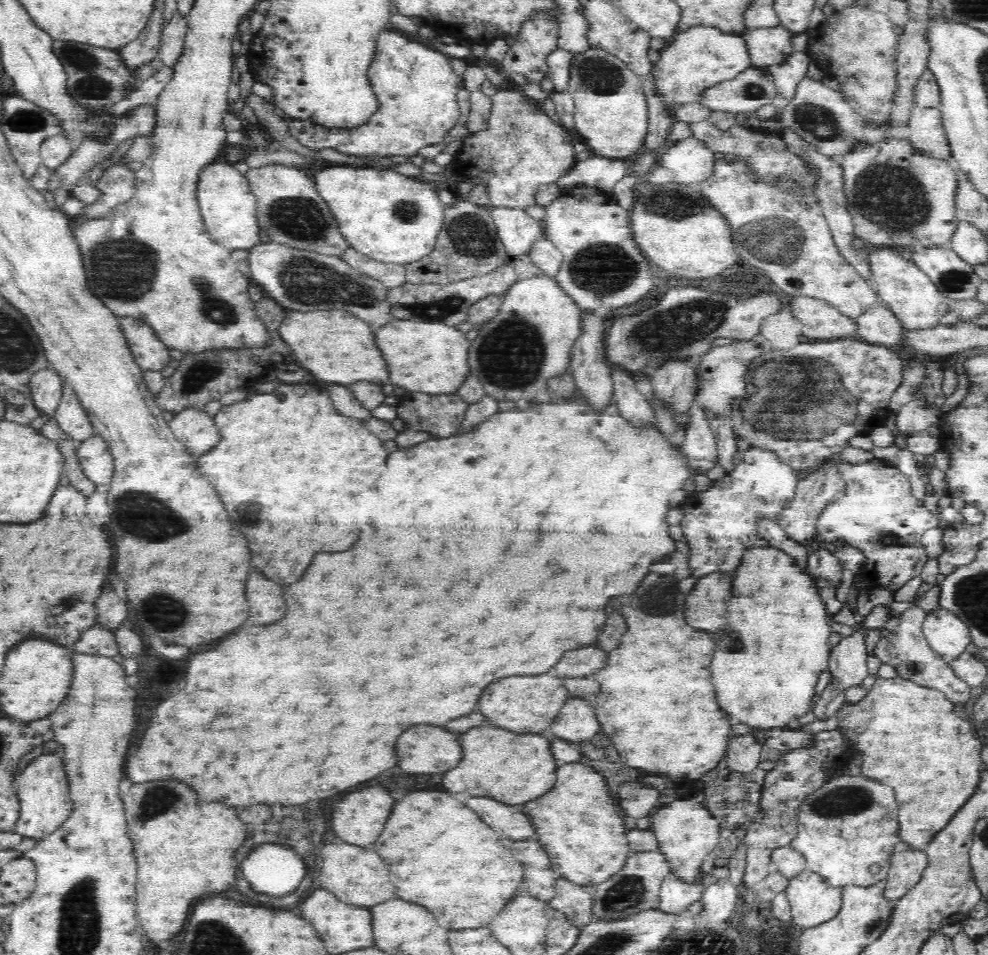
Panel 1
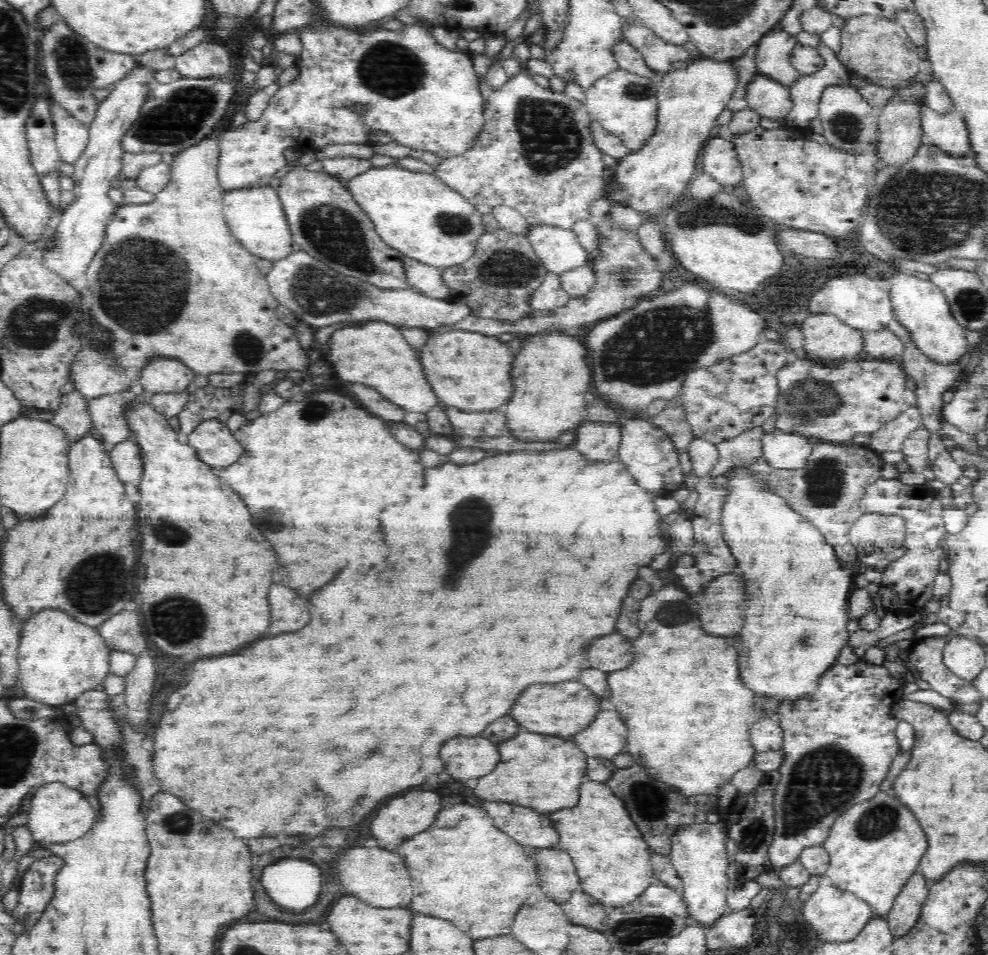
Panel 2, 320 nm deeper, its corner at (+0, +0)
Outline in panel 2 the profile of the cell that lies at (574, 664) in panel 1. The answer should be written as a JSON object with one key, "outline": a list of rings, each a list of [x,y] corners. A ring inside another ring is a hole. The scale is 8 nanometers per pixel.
{"outline":[[[612,633],[593,640],[586,652],[586,660],[592,668],[611,673],[630,665],[630,660],[634,659],[631,647],[630,639]]]}

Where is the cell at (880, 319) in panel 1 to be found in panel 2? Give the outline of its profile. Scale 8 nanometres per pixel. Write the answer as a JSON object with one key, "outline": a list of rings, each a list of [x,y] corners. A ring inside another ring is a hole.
{"outline":[[[887,327],[863,332],[863,355],[869,358],[892,360],[900,356],[904,345]]]}

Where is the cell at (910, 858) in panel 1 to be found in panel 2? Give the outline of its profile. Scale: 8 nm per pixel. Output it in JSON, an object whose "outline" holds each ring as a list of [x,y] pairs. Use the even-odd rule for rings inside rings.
{"outline":[[[918,870],[913,873],[904,882],[887,912],[886,919],[894,936],[903,935],[915,923],[929,893],[928,880]]]}

